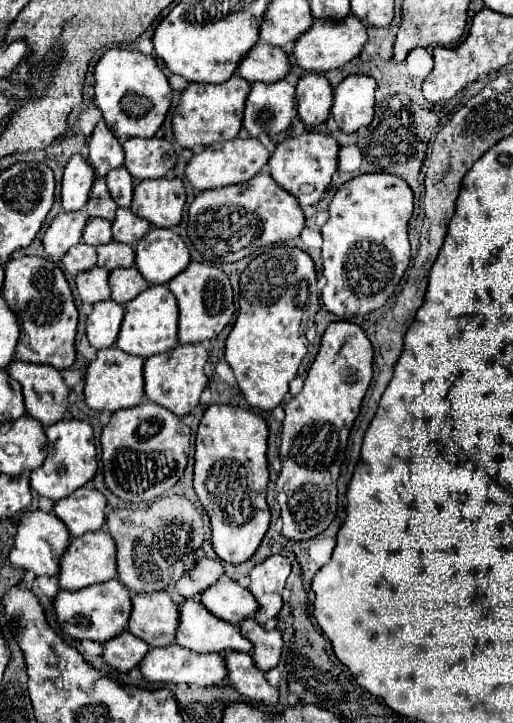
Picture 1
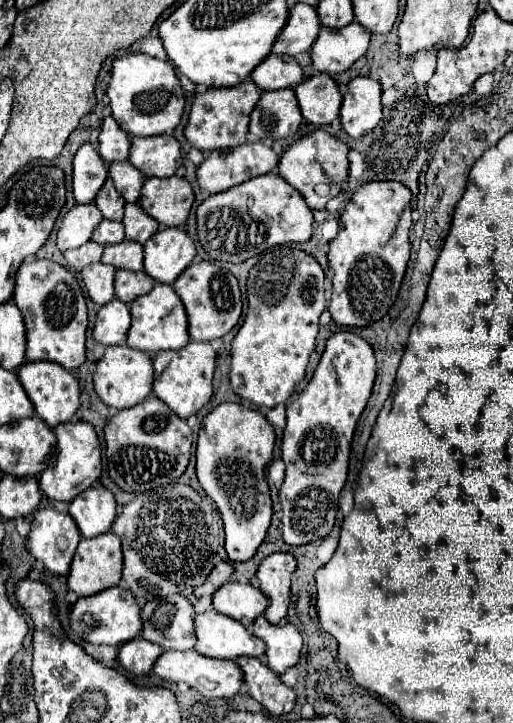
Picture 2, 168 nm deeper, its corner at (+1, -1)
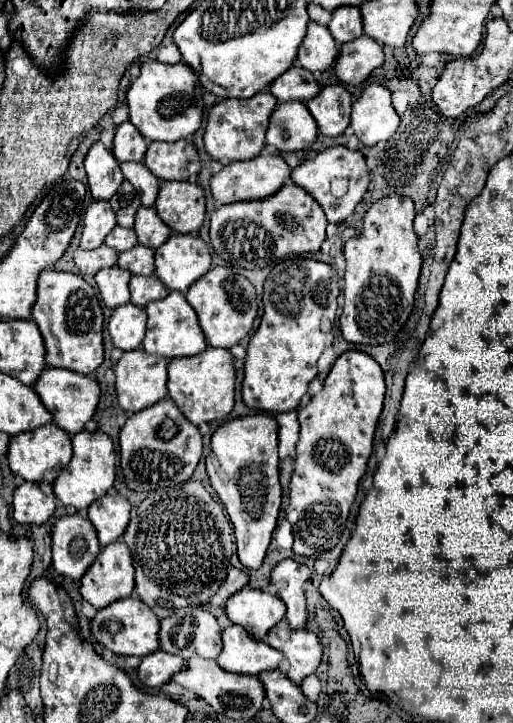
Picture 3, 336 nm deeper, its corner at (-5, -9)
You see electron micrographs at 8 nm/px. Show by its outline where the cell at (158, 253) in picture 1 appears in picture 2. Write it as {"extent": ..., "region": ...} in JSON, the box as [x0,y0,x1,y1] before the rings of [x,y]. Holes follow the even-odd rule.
{"extent":[144,227,196,283],"region":[[[160,227],[144,243],[144,271],[158,283],[174,283],[192,263],[196,247],[180,227]]]}

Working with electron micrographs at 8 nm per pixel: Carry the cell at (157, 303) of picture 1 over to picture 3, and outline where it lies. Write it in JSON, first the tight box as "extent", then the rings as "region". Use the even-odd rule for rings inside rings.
{"extent":[142,291,208,359],"region":[[[170,291],[170,295],[166,299],[148,303],[146,313],[148,313],[148,325],[146,325],[146,337],[144,337],[144,343],[142,343],[146,353],[164,355],[164,357],[172,359],[172,357],[198,355],[208,347],[206,337],[200,329],[196,311],[190,307],[190,303],[186,301],[186,297],[182,293]]]}

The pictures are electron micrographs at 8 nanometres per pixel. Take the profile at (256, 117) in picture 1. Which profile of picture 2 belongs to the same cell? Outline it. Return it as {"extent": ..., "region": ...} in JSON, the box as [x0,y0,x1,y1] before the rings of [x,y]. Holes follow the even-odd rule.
{"extent":[250,89,302,139],"region":[[[294,89],[262,91],[262,97],[250,113],[250,133],[260,139],[282,139],[294,135],[302,123]]]}

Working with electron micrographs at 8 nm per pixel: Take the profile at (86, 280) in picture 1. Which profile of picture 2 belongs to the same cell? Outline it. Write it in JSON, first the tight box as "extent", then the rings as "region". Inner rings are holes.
{"extent":[82,263,116,305],"region":[[[94,263],[82,269],[82,281],[94,303],[104,305],[114,299],[114,273],[116,267],[104,263]]]}

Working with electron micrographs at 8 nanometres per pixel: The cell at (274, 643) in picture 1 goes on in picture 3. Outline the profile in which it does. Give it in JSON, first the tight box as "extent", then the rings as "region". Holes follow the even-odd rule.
{"extent":[266,619,324,685],"region":[[[282,619],[268,631],[266,643],[282,651],[284,657],[290,661],[290,671],[286,671],[286,675],[296,685],[300,685],[304,677],[312,675],[318,669],[324,651],[324,645],[316,633],[292,629],[286,619]]]}

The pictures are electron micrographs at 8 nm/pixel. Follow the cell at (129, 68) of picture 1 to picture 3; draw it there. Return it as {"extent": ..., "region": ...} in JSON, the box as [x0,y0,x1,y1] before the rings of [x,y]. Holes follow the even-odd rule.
{"extent":[128,63,204,141],"region":[[[142,63],[140,75],[132,81],[128,93],[130,121],[148,141],[178,141],[194,135],[202,125],[204,99],[202,85],[188,63]]]}

